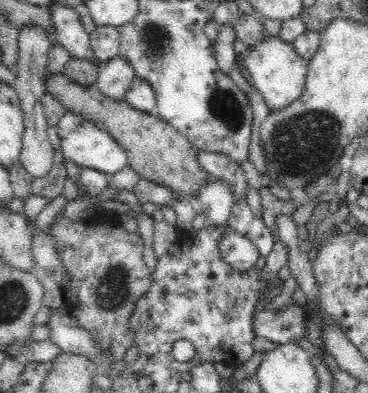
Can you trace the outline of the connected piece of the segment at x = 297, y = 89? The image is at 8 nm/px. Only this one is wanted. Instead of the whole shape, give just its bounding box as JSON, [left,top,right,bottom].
[244,35,307,111]

